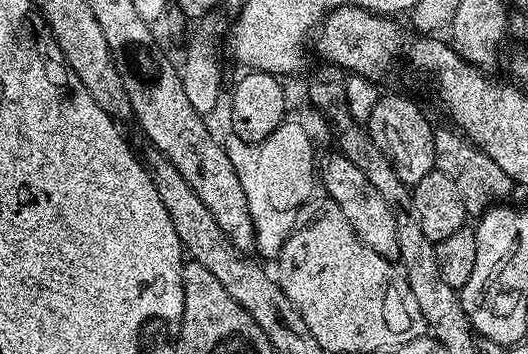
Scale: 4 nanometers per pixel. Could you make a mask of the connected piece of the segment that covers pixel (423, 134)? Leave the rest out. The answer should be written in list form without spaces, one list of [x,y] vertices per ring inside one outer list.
[[[391,93],[388,97],[387,94],[380,96],[365,122],[365,128],[371,134],[373,143],[377,143],[380,151],[391,160],[391,166],[397,171],[401,183],[413,187],[435,168],[435,129],[427,122],[427,117],[419,110],[417,102],[410,101],[399,93]]]

